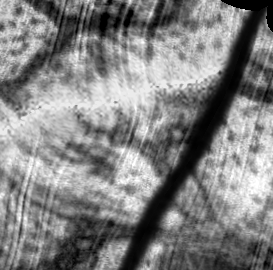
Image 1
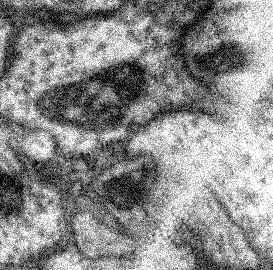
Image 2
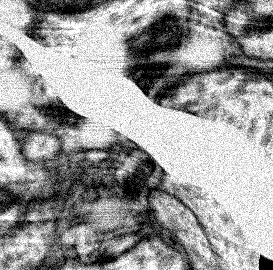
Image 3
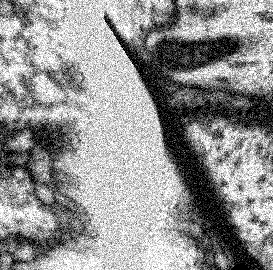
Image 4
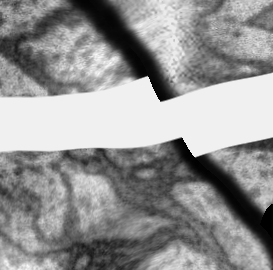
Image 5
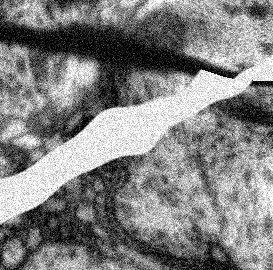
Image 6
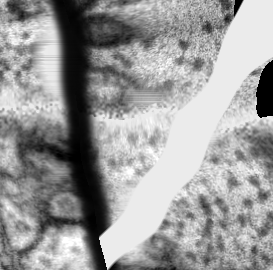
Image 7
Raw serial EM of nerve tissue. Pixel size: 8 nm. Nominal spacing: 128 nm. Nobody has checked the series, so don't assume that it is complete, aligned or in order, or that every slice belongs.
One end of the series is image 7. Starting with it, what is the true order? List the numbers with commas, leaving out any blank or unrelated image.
7, 6, 4, 2, 3, 5, 1

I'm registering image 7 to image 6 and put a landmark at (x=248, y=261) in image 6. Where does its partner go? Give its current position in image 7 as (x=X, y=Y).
(x=233, y=253)

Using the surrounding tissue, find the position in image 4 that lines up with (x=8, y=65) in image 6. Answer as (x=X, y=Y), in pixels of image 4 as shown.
(x=10, y=92)

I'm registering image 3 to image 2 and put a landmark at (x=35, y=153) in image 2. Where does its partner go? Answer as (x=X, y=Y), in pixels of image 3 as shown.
(x=30, y=161)

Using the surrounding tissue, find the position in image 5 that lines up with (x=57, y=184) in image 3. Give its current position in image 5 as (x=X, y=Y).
(x=85, y=201)

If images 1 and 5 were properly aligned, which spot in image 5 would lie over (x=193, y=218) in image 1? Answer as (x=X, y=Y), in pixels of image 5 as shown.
(x=239, y=252)

